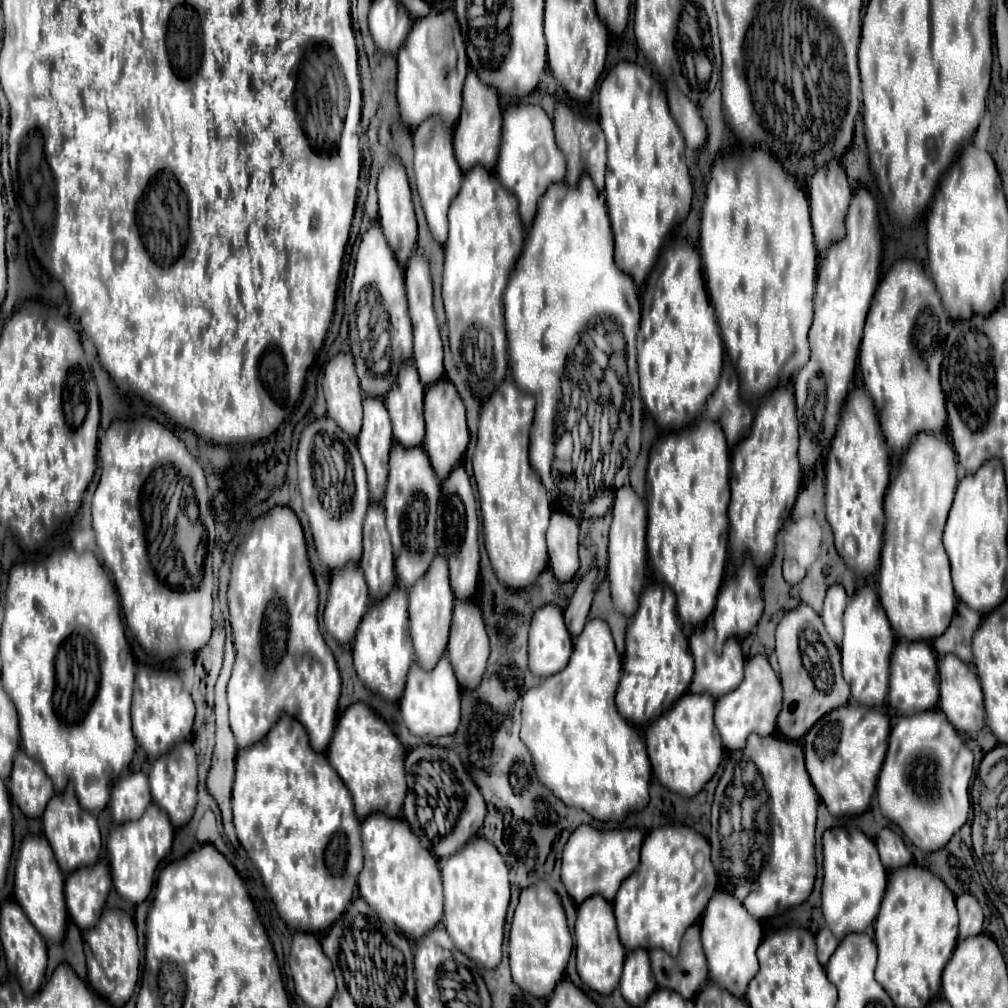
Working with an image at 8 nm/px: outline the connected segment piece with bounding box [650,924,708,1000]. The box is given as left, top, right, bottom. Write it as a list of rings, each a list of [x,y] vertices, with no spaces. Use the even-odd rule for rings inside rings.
[[[696,924],[688,928],[688,932],[682,938],[680,954],[676,958],[672,958],[670,954],[662,952],[660,948],[650,950],[650,966],[654,968],[654,978],[656,978],[658,988],[670,988],[670,990],[678,992],[684,1000],[692,1000],[700,992],[700,988],[706,984],[706,980],[708,980],[706,958],[704,958],[702,942],[700,942],[700,928]]]

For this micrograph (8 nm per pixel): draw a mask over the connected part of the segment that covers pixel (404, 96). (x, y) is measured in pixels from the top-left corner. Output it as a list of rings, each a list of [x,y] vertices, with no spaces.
[[[454,12],[430,14],[414,22],[404,46],[396,54],[398,58],[398,108],[402,124],[416,130],[422,120],[438,116],[448,128],[458,122],[462,106],[462,86],[468,72],[468,58],[464,38],[460,34]]]

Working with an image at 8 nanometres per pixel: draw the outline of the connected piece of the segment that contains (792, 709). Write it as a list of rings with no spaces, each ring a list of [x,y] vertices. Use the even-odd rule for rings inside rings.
[[[800,606],[792,612],[786,612],[782,622],[776,628],[776,658],[778,658],[778,666],[780,666],[780,680],[782,680],[782,688],[784,688],[784,706],[782,712],[778,716],[778,732],[780,736],[786,736],[786,740],[802,740],[806,736],[806,732],[822,718],[826,716],[826,712],[832,712],[834,708],[840,708],[842,704],[850,702],[850,686],[846,684],[846,680],[842,678],[842,668],[840,668],[840,650],[838,646],[828,638],[822,618],[810,608],[810,606]],[[804,630],[814,630],[818,634],[818,640],[828,648],[828,658],[834,670],[834,686],[830,694],[822,694],[814,688],[814,682],[810,678],[810,674],[806,672],[806,668],[802,666],[802,656],[800,656],[800,646],[798,640],[802,636]]]

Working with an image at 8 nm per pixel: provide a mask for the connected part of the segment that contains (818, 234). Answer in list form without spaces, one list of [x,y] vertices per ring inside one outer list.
[[[832,160],[826,170],[818,170],[812,176],[812,180],[808,184],[808,196],[810,196],[810,218],[812,218],[812,230],[814,230],[814,244],[822,258],[824,252],[828,250],[828,246],[842,240],[842,236],[846,234],[844,218],[846,218],[850,198],[852,198],[850,182],[838,160]]]

